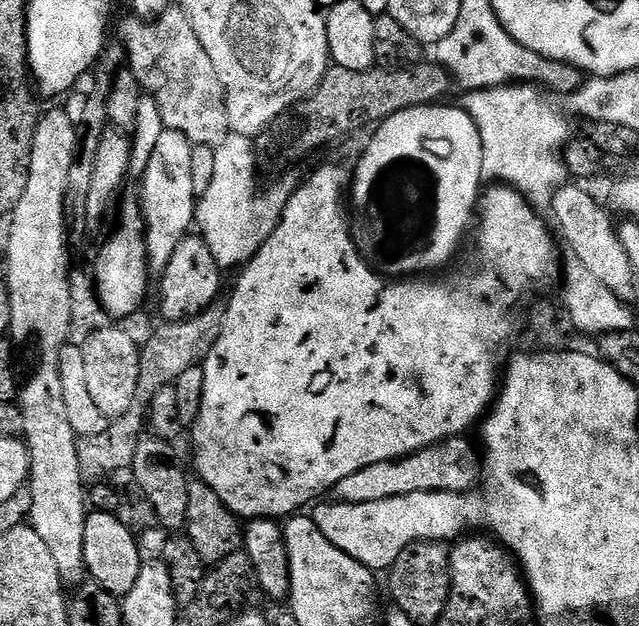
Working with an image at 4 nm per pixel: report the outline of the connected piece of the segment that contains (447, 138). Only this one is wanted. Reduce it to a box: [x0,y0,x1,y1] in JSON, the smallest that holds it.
[354,105,478,277]

